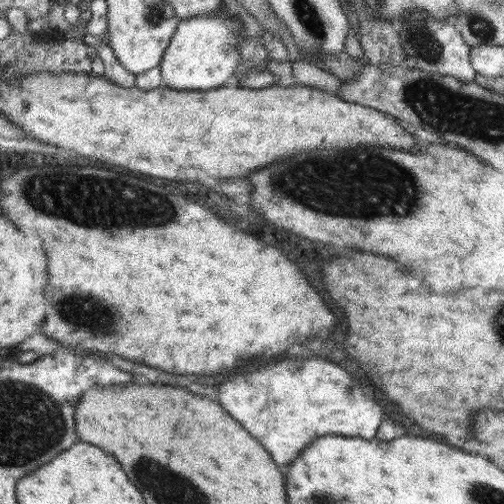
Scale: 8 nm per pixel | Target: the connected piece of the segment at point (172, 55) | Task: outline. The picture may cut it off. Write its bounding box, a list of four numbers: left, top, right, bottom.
[159,10,244,91]

